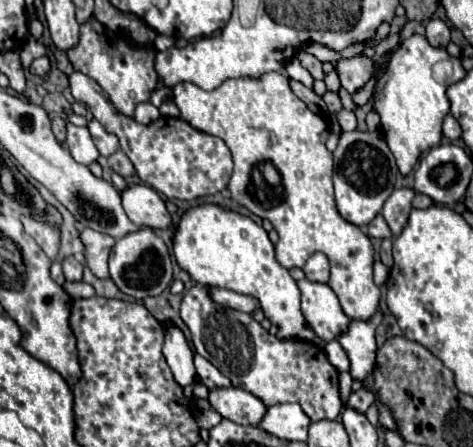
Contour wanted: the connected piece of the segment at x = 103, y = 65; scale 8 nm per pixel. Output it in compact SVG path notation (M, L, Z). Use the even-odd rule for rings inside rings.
M96 18L80 26L80 42L68 52L74 70L96 80L104 92L108 92L115 108L126 116L134 116L136 104L148 102L152 90L158 84L158 74L154 72L154 48L130 48L122 32L112 32L104 28Z

